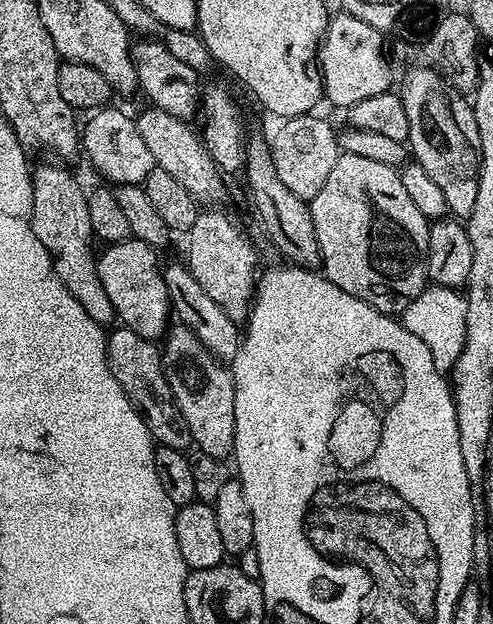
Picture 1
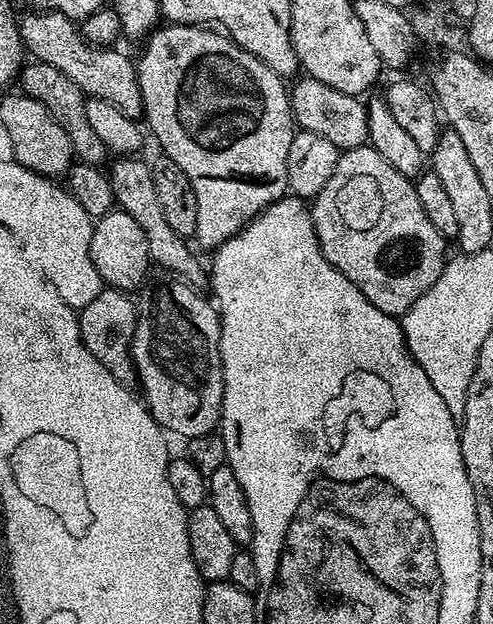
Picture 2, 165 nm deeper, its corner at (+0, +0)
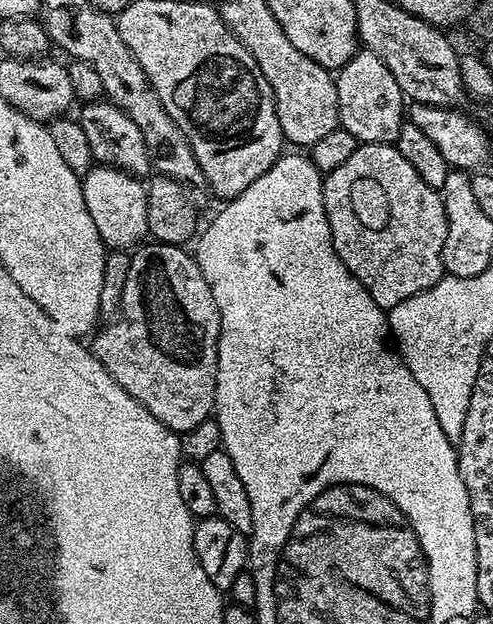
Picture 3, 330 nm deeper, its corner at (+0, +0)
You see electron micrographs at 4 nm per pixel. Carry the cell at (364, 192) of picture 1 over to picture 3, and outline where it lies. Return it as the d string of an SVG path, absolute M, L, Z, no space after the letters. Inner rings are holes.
M360 144L354 150L354 154L350 154L350 158L346 162L342 162L342 166L338 166L338 170L327 173L324 176L324 213L328 219L334 250L338 254L338 258L342 258L342 262L350 270L350 274L354 278L358 278L358 282L367 290L370 298L374 298L374 302L380 308L387 310L398 306L398 302L406 302L406 298L427 288L433 288L439 280L444 279L446 273L442 262L442 242L446 242L446 230L448 229L444 203L437 189L426 186L426 182L422 182L422 178L418 178L418 170L414 170L414 166L410 166L410 162L406 162L406 158L402 158L402 154L396 149L395 144Z

